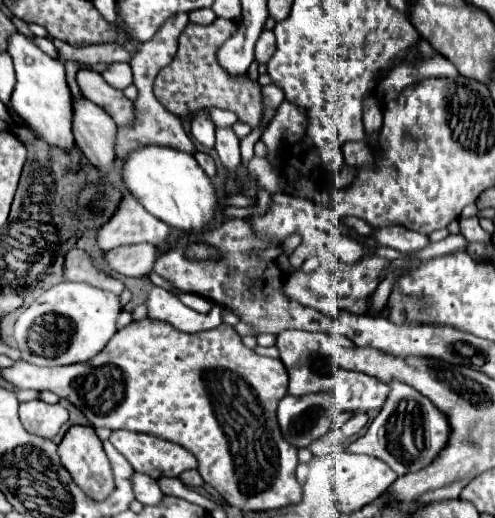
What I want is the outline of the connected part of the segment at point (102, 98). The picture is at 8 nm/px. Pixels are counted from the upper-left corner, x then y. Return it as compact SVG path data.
M80 70L76 74L76 82L80 86L82 96L104 108L118 126L126 126L132 122L132 100L128 100L120 90L108 86L98 72Z

